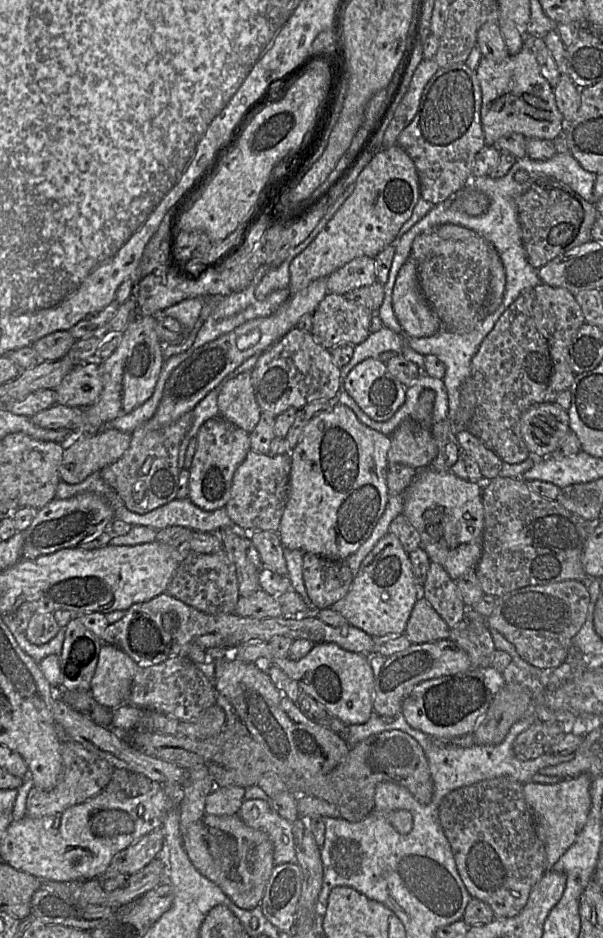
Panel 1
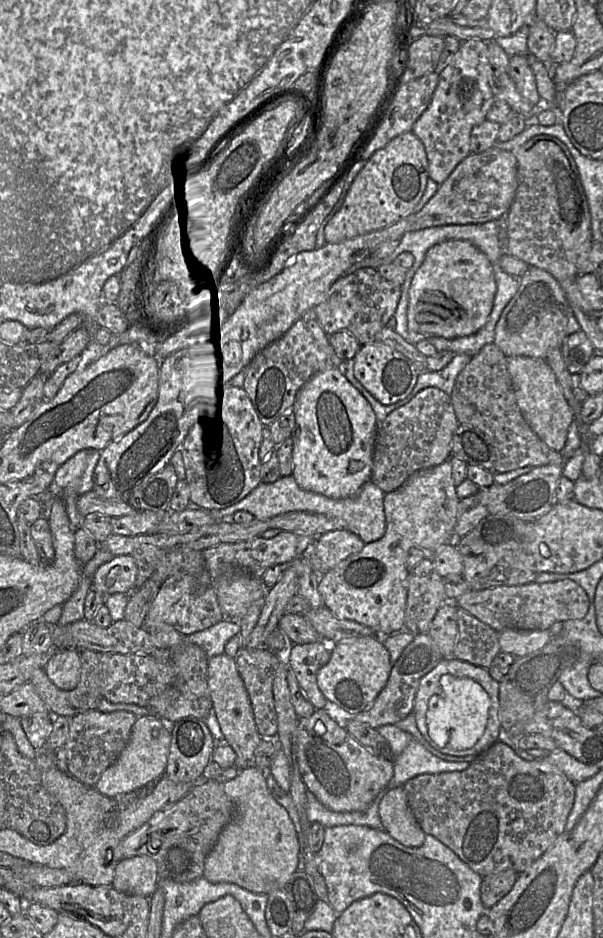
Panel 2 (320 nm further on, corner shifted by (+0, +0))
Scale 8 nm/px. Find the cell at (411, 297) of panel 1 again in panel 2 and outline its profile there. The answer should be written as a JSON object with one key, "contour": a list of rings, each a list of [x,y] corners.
{"contour":[[[452,239],[432,246],[408,290],[407,341],[416,344],[431,337],[453,339],[475,333],[486,323],[495,294],[493,265],[476,245]]]}

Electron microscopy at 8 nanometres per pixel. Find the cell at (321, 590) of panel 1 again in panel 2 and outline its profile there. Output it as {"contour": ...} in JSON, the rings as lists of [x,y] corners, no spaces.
{"contour":[[[334,530],[315,538],[312,546],[305,551],[303,556],[308,559],[310,567],[314,572],[324,575],[346,558],[359,553],[365,545],[359,536],[350,531]]]}

